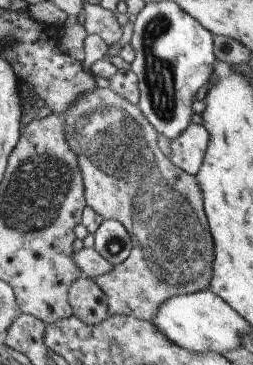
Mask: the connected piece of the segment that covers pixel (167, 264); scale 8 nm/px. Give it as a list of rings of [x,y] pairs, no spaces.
[[[96,87],[77,98],[76,102],[70,105],[60,116],[65,122],[65,137],[69,147],[76,153],[77,163],[80,169],[83,182],[83,197],[85,204],[88,205],[96,214],[99,214],[103,220],[112,219],[122,224],[131,238],[131,252],[126,260],[115,264],[112,269],[104,274],[100,274],[93,279],[96,286],[103,292],[107,302],[107,309],[110,315],[130,315],[134,318],[151,322],[155,315],[157,307],[176,295],[187,295],[204,289],[209,290],[209,280],[212,276],[211,266],[213,264],[213,238],[207,227],[207,218],[203,211],[203,198],[197,185],[194,175],[186,174],[183,170],[176,168],[166,158],[166,156],[156,146],[157,132],[150,126],[150,123],[144,118],[137,105],[124,100],[119,94],[110,89]]]

